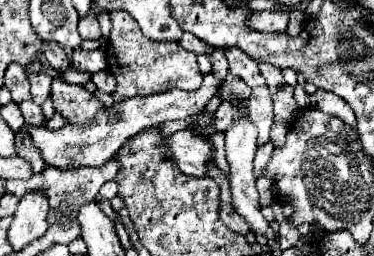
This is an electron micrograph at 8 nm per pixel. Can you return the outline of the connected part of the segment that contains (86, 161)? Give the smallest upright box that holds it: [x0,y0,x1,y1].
[23,75,219,169]

